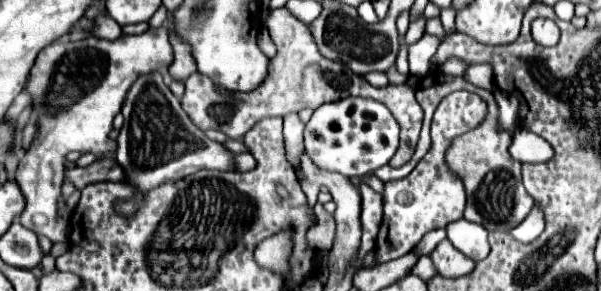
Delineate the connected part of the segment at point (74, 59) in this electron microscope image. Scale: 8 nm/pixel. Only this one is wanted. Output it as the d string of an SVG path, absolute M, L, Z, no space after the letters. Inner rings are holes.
M150 28L140 36L120 36L116 40L58 40L38 54L28 82L38 118L38 140L30 146L16 170L16 182L26 200L26 208L20 214L22 226L38 236L50 238L50 242L68 240L70 225L58 215L66 154L94 154L98 160L114 158L116 140L110 138L114 128L112 120L122 110L128 90L134 80L150 72L166 70L172 60L174 54L166 28Z

